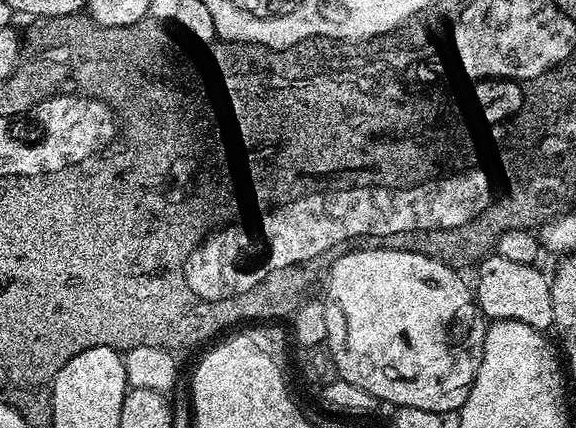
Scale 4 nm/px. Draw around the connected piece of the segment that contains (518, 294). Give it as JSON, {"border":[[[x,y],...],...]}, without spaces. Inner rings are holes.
{"border":[[[499,253],[489,254],[480,260],[474,282],[476,305],[485,320],[514,321],[536,327],[547,332],[552,327],[554,305],[552,304],[552,284],[547,274],[539,271],[539,266],[527,263],[518,265],[518,261],[506,261]]]}

